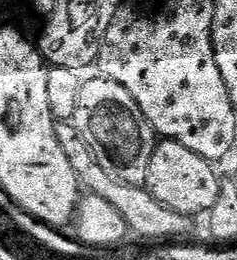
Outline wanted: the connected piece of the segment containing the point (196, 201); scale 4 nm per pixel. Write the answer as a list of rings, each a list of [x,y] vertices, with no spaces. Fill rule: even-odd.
[[[170,140],[156,141],[155,151],[149,160],[146,190],[165,208],[173,208],[173,212],[181,212],[188,216],[206,215],[217,204],[221,175],[209,160],[197,156],[197,152],[189,152],[185,144],[177,144]]]

